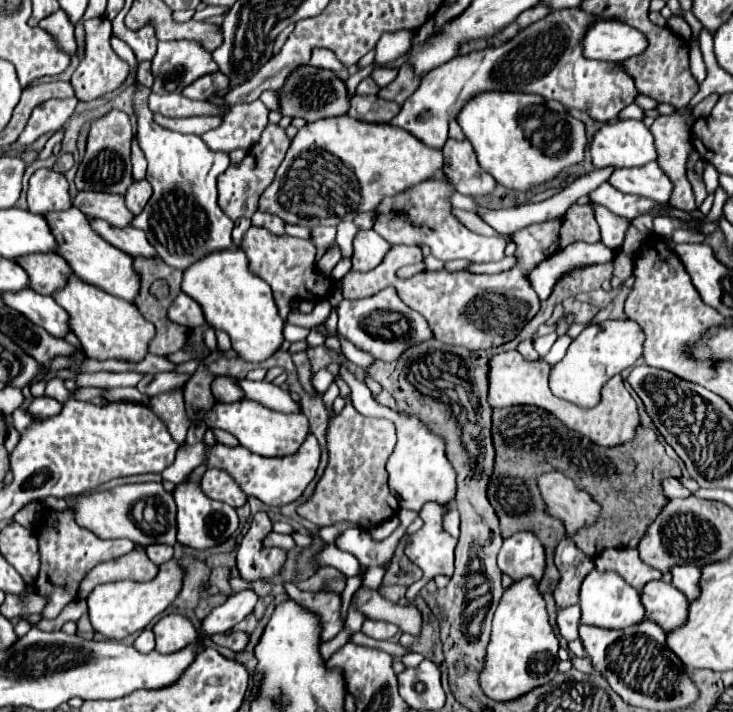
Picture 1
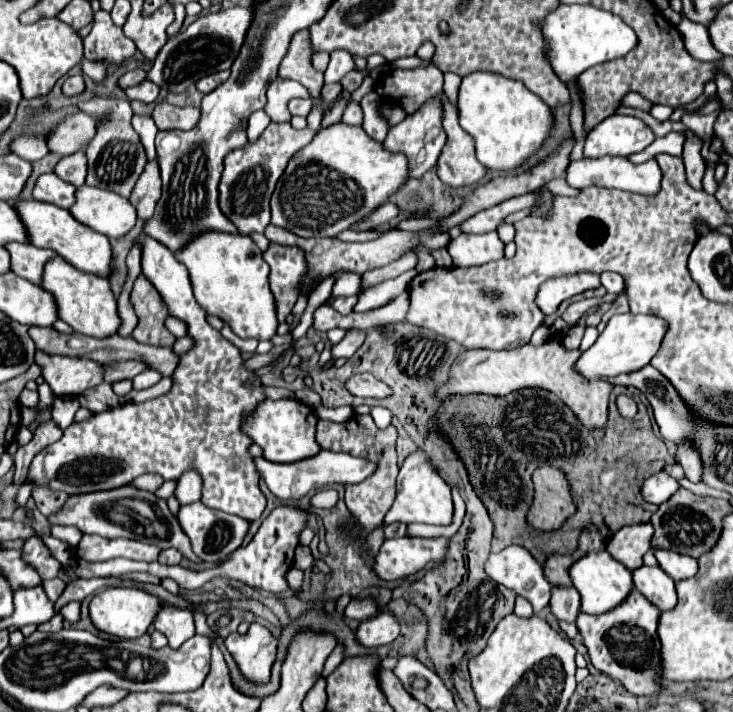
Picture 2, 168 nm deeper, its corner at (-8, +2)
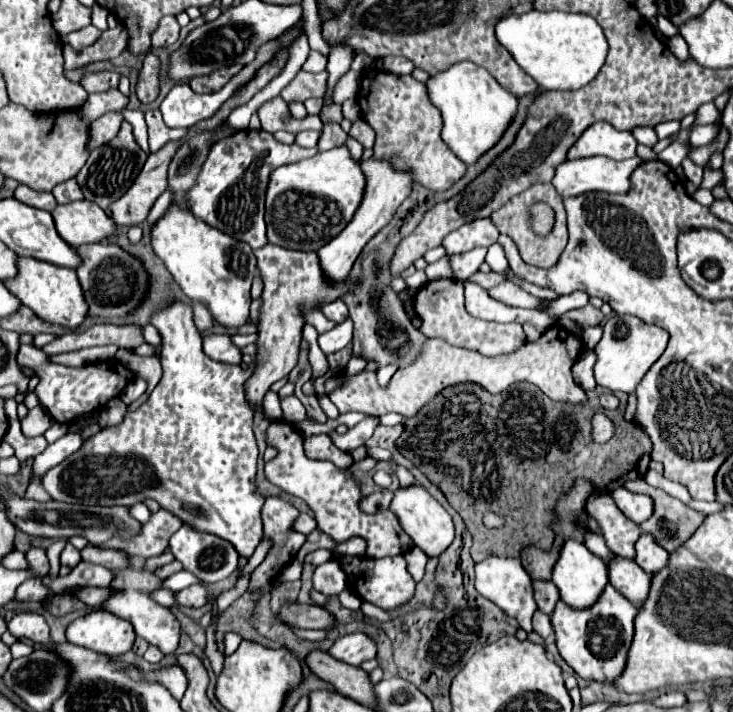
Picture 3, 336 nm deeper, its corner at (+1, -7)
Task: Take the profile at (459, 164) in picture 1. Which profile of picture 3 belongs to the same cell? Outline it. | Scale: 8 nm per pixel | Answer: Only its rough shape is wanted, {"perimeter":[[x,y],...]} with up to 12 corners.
{"perimeter":[[363,74],[373,158],[443,192],[467,166],[413,76]]}

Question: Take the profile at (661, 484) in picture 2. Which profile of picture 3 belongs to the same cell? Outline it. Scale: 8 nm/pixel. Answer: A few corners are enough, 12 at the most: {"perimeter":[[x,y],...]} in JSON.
{"perimeter":[[611,490],[617,508],[635,524],[653,514],[649,496]]}

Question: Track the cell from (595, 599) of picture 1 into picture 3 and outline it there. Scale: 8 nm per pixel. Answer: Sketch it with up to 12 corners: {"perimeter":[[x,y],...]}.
{"perimeter":[[567,540],[553,582],[571,608],[589,608],[607,584],[605,562]]}

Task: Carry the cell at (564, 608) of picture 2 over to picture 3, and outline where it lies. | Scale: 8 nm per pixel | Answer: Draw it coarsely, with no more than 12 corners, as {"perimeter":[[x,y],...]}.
{"perimeter":[[533,580],[537,608],[551,614],[559,600],[551,580]]}

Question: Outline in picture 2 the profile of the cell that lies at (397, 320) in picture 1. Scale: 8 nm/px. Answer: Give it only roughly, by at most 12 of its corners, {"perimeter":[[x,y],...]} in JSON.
{"perimeter":[[356,295],[338,297],[330,305],[338,313],[352,313]]}

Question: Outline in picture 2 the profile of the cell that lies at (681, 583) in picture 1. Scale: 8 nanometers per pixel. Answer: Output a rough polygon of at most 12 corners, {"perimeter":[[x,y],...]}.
{"perimeter":[[654,551],[660,567],[674,579],[698,573],[698,561],[674,551]]}

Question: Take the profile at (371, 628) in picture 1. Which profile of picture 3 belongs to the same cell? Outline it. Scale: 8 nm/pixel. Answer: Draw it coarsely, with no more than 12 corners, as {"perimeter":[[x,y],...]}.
{"perimeter":[[347,634],[329,648],[335,660],[359,666],[375,658],[371,638]]}

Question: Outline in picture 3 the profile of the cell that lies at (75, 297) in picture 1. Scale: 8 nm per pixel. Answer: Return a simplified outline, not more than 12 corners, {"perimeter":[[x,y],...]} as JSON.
{"perimeter":[[17,258],[3,284],[39,318],[75,330],[87,316],[75,270]]}

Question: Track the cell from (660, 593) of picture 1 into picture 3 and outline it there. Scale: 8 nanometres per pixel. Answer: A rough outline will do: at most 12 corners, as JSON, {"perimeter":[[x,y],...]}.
{"perimeter":[[613,556],[609,584],[633,604],[645,600],[651,576],[633,558]]}

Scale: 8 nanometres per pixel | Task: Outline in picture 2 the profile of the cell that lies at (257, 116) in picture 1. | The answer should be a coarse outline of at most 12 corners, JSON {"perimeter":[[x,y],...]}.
{"perimeter":[[277,77],[268,86],[266,113],[272,121],[290,121],[287,104],[310,97],[296,81]]}

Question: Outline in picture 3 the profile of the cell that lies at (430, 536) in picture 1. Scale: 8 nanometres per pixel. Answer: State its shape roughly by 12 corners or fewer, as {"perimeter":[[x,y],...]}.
{"perimeter":[[315,550],[305,562],[337,560],[349,588],[383,610],[407,604],[415,580],[403,556],[357,558]]}

